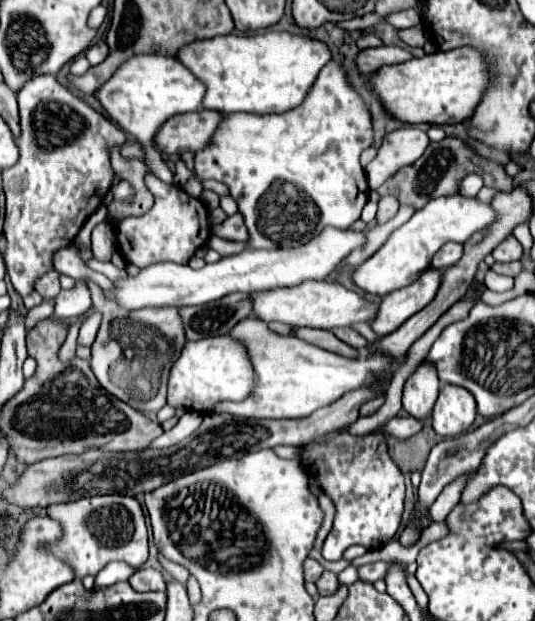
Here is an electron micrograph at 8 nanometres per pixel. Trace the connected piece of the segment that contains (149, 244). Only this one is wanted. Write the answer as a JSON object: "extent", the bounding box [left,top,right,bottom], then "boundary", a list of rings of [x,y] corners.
{"extent":[116,173,212,269],"boundary":[[[148,173],[144,181],[146,181],[146,187],[154,195],[154,207],[140,217],[122,219],[116,225],[120,253],[124,255],[126,261],[130,261],[132,265],[140,269],[146,265],[160,263],[160,261],[172,261],[180,265],[188,263],[194,251],[204,247],[212,235],[206,207],[202,205],[200,199],[190,197],[182,187],[166,185],[152,173]]]}

